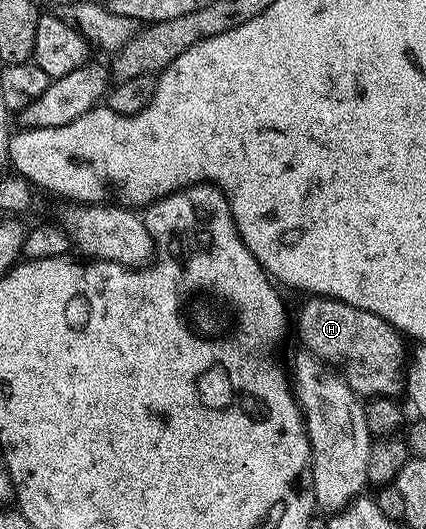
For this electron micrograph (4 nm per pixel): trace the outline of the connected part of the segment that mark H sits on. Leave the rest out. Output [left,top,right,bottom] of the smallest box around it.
[296,295,408,397]

